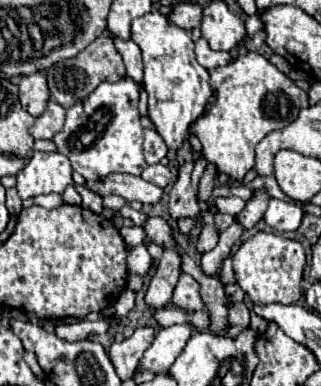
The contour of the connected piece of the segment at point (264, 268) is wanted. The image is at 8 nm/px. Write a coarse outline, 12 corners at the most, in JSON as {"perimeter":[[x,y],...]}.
{"perimeter":[[259,231],[233,255],[255,305],[301,299],[305,249]]}

